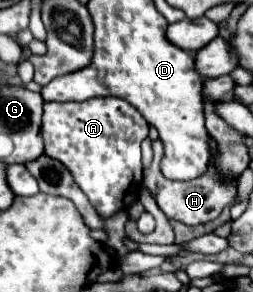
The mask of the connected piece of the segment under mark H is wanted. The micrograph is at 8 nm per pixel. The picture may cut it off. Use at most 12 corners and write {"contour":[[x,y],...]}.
{"contour":[[209,137],[207,171],[191,181],[161,173],[163,143],[143,185],[161,211],[181,223],[209,223],[235,201],[237,181],[217,167]]}

